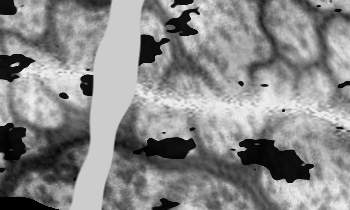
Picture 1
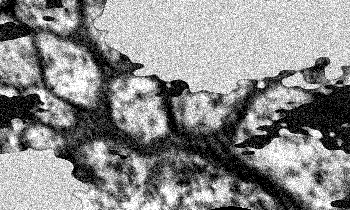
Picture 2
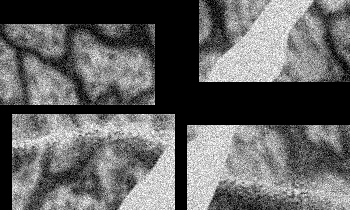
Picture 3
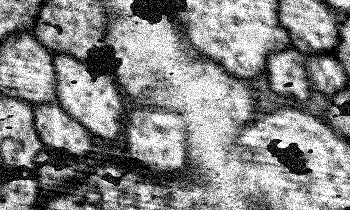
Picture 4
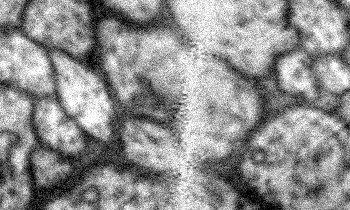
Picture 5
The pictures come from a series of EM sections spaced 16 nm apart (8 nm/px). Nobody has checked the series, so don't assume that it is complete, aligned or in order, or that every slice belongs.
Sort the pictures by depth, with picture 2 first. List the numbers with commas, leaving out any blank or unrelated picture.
2, 1, 3, 4, 5

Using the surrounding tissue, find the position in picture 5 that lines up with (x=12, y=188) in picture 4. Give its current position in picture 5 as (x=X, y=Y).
(x=7, y=189)

